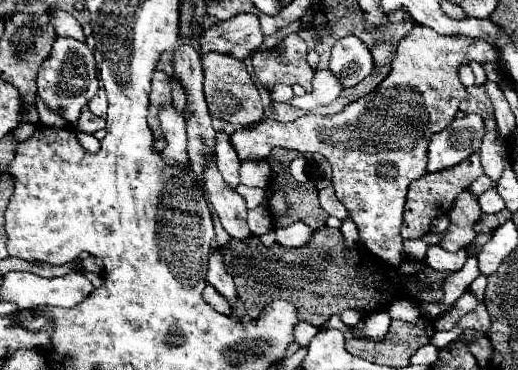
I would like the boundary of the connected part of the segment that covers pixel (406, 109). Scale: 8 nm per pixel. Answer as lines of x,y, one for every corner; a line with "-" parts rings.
414,25
410,35
404,37
398,45
396,59
392,63
390,75
366,97
350,103
344,111
336,115
304,115
298,117
292,123
278,123
272,119
266,119
258,125
252,125
248,129
240,129
232,135
232,147
240,157
240,163
244,161
266,161
270,157
270,151
274,147
286,147
300,153
320,153
324,155
332,165
332,183
338,201
348,209
352,221
356,223
360,231
360,239
364,245
378,255
382,261
398,267
404,259
402,249
402,211
406,203
406,191
408,185
422,177
426,173
426,147
432,133
442,131
448,127
458,113
460,101
468,97
464,85
460,83
458,69
460,65
468,63
484,63
484,61
496,61
496,51
486,43
478,39
468,37
444,37
430,27

